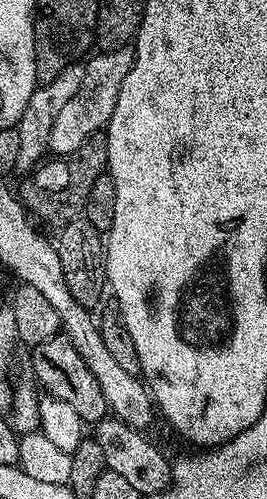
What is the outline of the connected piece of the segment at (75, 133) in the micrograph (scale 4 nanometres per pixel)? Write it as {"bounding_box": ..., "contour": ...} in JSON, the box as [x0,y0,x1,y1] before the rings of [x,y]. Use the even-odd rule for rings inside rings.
{"bounding_box":[48,46,134,155],"contour":[[[121,46],[118,50],[103,50],[95,55],[91,62],[87,61],[84,65],[84,80],[80,80],[76,96],[72,96],[68,104],[64,104],[52,123],[48,147],[51,155],[74,154],[90,136],[105,131],[106,125],[110,123],[110,117],[116,108],[116,96],[120,96],[120,84],[124,84],[124,76],[128,76],[128,68],[132,68],[134,52],[130,46]]]}

